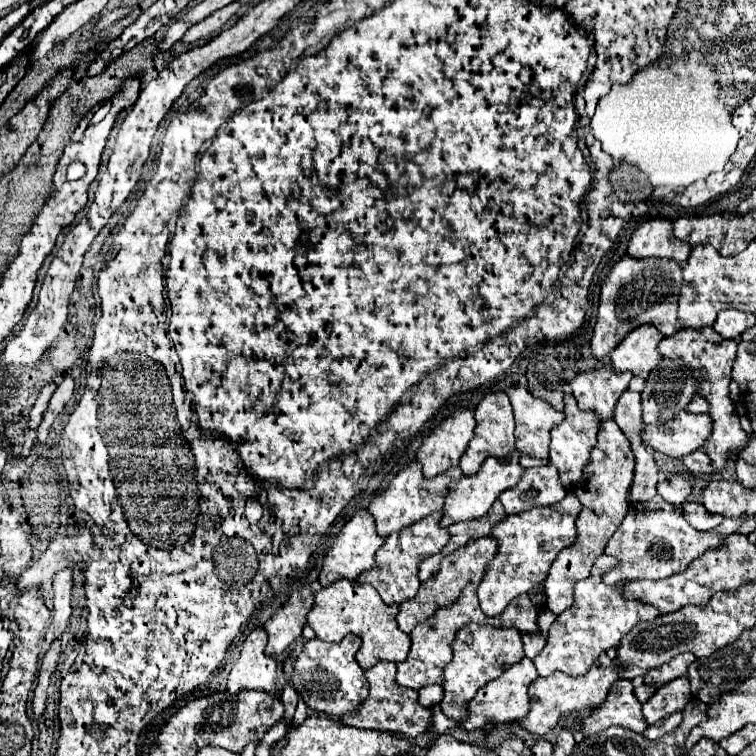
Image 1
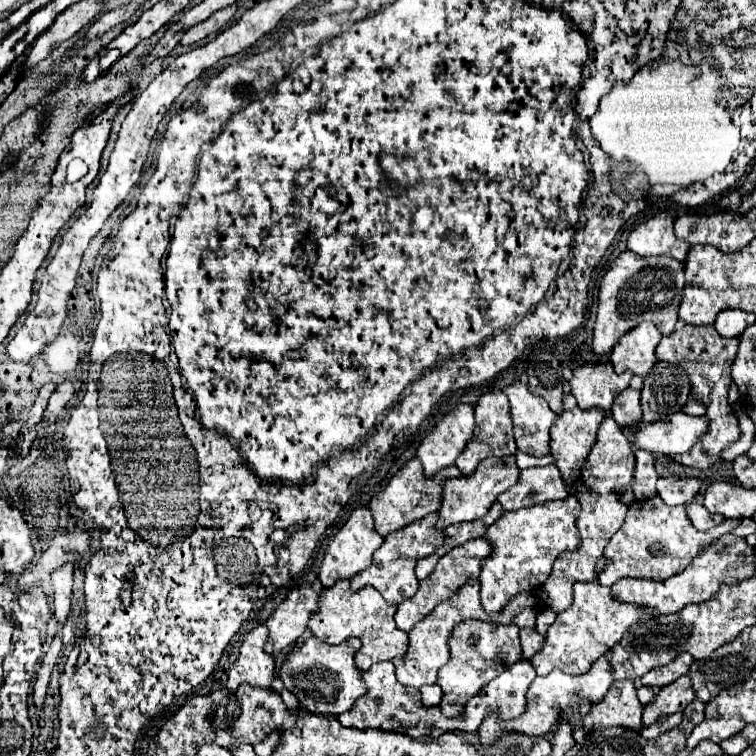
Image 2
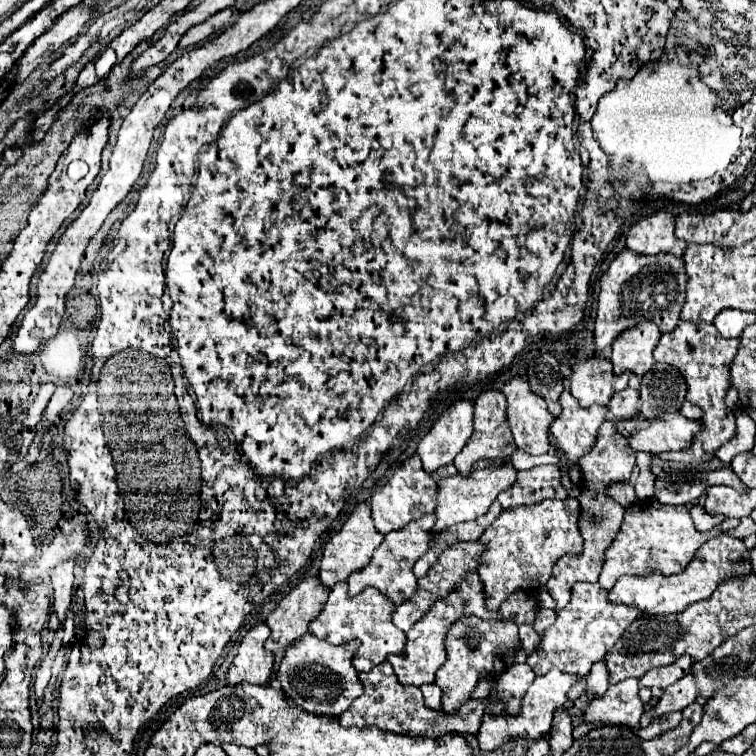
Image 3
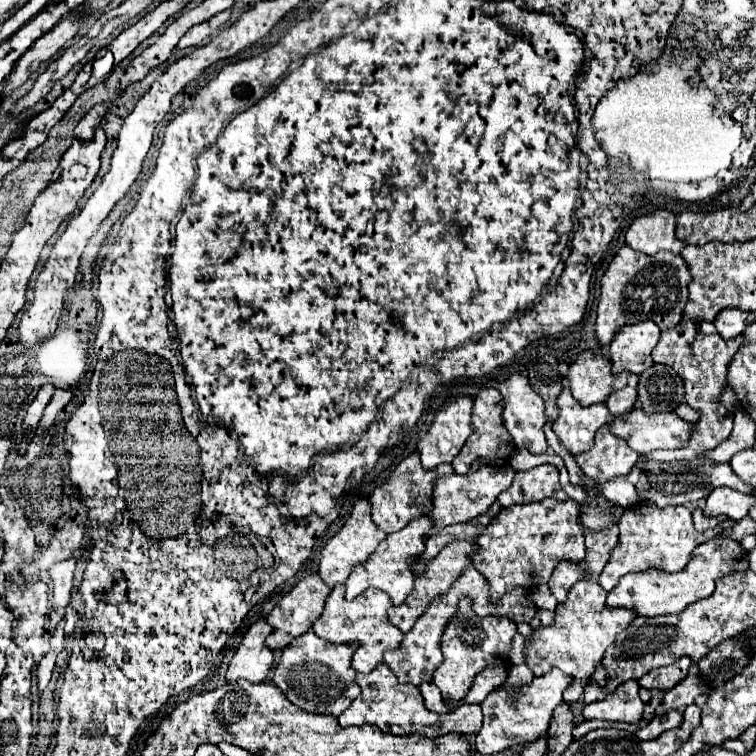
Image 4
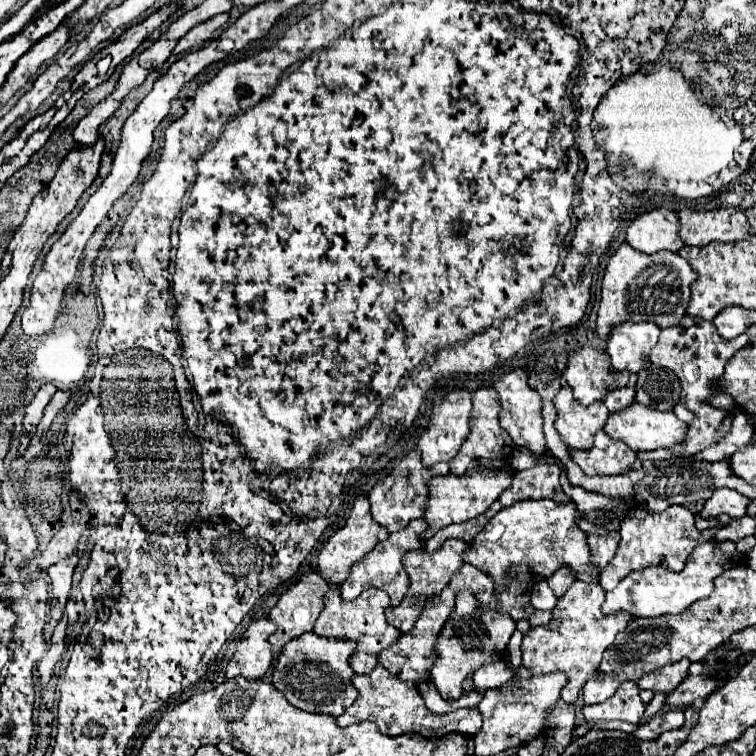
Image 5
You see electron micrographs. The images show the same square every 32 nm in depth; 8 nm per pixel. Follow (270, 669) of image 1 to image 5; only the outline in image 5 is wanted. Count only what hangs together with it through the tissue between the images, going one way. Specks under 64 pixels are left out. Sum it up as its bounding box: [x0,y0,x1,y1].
[226,618,276,680]

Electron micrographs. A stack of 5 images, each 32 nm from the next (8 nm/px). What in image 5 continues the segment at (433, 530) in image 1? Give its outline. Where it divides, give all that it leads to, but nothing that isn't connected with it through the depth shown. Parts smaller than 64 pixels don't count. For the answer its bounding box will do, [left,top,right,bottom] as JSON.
[338,518,426,606]

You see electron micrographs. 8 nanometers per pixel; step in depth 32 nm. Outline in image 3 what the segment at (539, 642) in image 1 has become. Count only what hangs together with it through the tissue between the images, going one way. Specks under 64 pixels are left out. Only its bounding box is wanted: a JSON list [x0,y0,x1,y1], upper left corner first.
[518,625,540,655]

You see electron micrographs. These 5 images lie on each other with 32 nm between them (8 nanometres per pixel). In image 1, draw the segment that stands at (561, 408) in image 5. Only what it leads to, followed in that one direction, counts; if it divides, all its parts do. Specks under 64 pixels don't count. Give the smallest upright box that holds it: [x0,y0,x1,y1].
[550,394,600,490]

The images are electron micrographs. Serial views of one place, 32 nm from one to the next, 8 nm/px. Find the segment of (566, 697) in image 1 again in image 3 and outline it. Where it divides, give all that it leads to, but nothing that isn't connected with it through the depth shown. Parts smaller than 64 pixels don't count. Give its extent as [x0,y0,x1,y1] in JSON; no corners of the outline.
[476,660,608,752]

